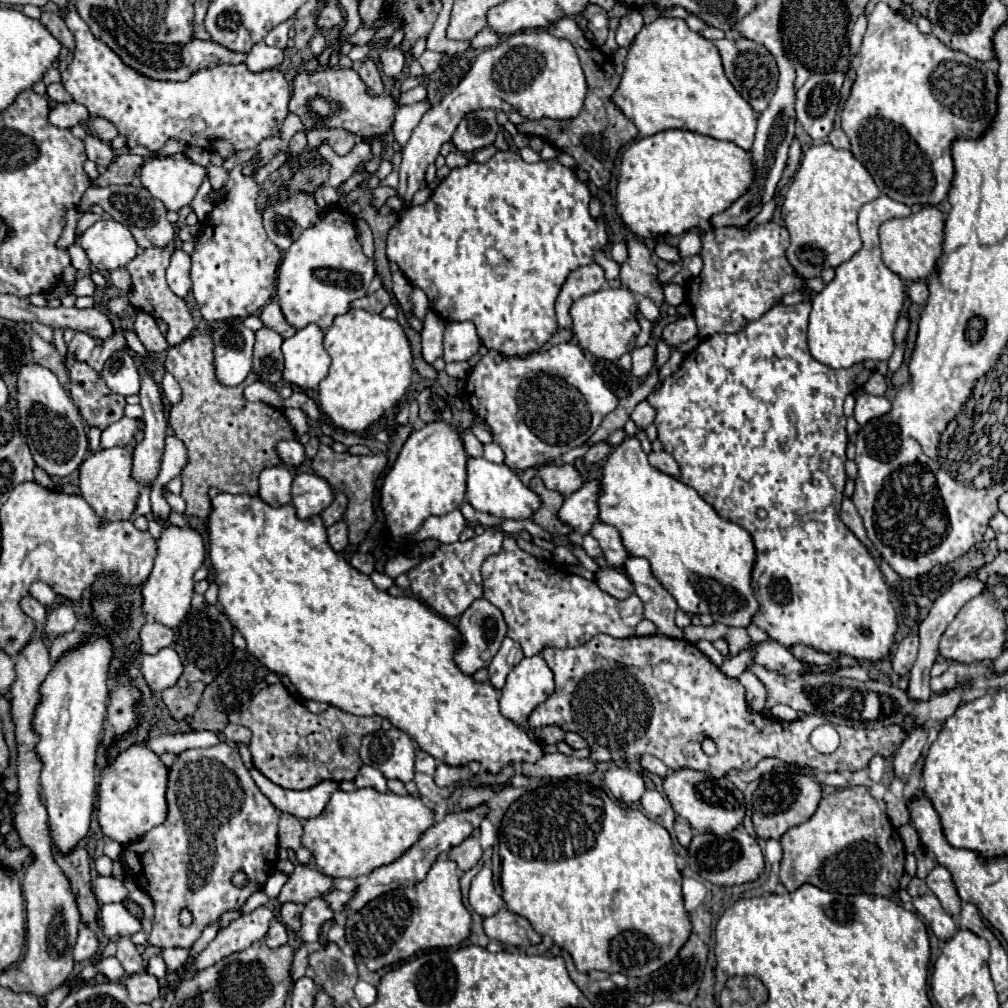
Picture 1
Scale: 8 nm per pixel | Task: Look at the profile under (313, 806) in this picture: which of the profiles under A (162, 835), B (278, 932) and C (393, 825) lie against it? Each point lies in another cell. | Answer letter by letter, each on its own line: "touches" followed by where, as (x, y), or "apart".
A: touches (262, 791)
B: apart
C: touches (324, 807)

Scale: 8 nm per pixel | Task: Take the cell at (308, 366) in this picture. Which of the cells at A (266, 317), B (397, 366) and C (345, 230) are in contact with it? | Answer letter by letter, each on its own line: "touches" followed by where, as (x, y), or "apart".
A: touches (291, 335)
B: touches (330, 361)
C: touches (311, 323)

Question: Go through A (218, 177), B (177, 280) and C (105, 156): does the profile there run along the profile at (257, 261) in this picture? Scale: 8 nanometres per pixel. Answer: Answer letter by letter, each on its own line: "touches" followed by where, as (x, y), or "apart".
A: touches (226, 181)
B: touches (189, 273)
C: apart

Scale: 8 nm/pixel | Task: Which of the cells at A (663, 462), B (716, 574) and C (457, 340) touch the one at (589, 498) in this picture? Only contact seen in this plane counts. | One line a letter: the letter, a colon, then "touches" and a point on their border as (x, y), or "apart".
A: apart
B: touches (596, 499)
C: apart

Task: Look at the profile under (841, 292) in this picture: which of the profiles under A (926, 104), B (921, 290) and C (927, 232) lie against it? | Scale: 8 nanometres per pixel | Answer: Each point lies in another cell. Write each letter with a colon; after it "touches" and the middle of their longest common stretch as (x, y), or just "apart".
A: touches (895, 199)
B: touches (906, 291)
C: touches (880, 248)

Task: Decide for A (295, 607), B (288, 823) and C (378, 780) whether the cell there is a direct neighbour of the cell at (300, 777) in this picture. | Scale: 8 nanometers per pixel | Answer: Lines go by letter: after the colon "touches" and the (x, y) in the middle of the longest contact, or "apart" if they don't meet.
A: touches (353, 713)
B: apart
C: touches (357, 773)

